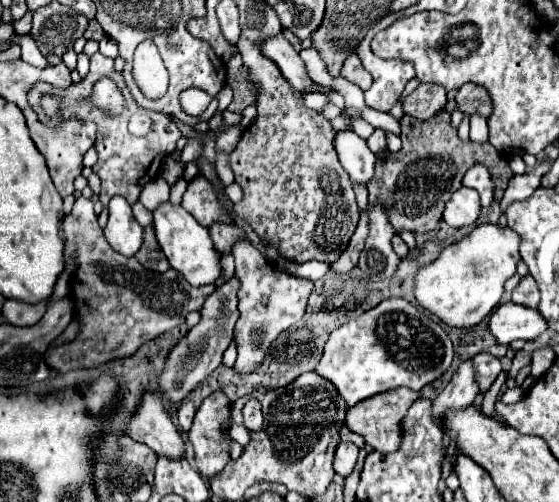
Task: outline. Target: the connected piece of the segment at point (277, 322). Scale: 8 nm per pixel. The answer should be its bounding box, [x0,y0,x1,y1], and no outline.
[233,240,313,374]

